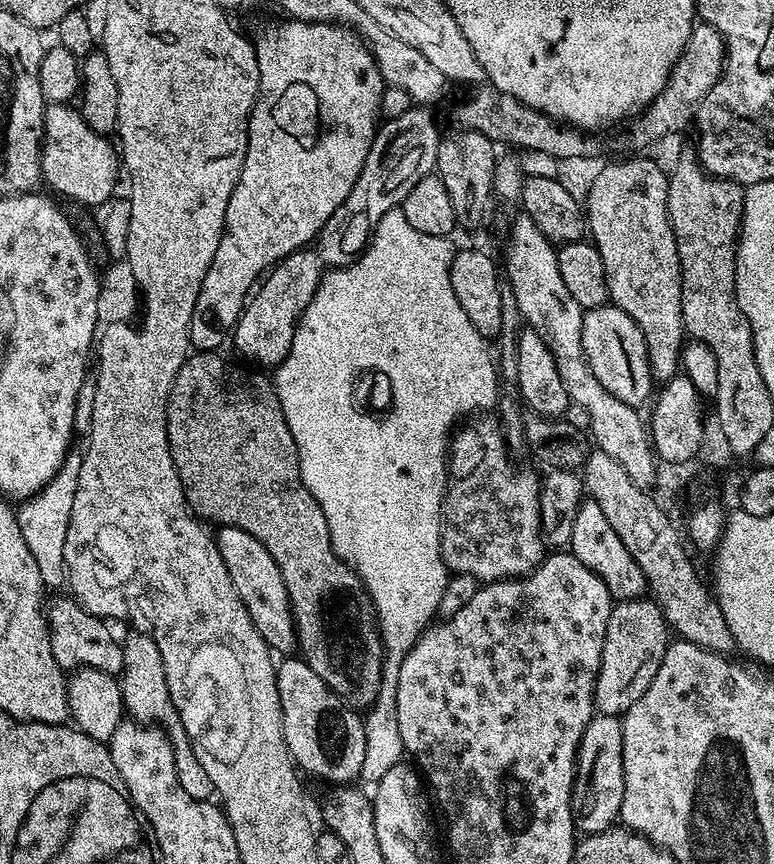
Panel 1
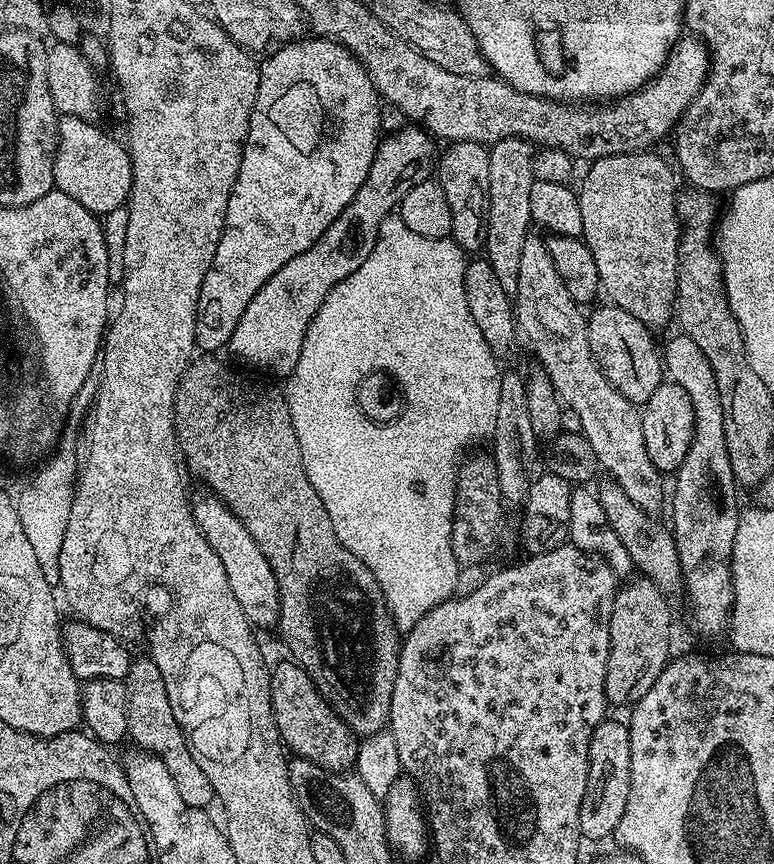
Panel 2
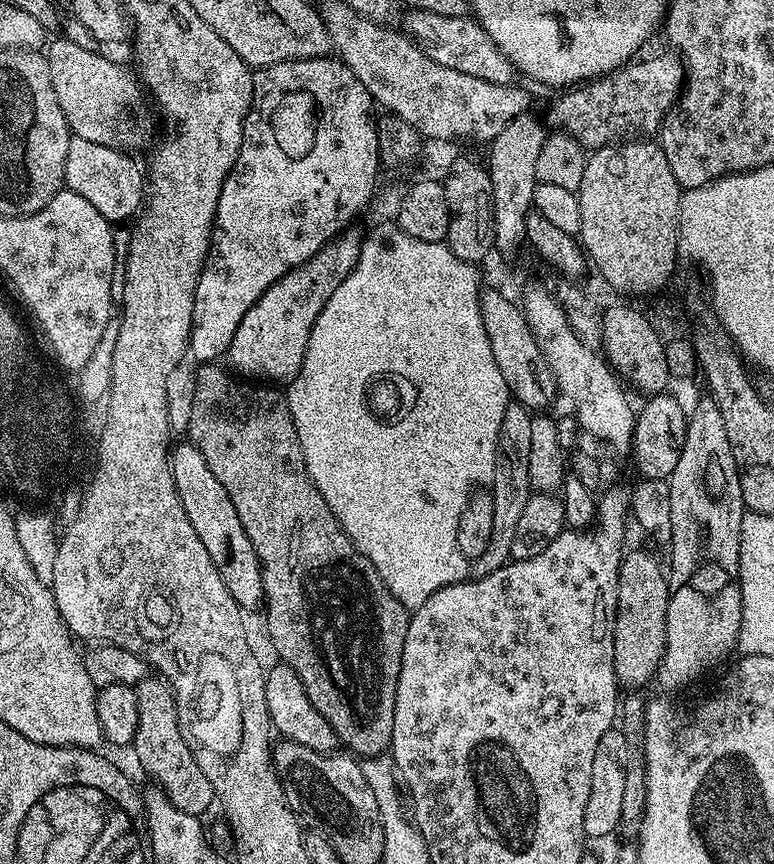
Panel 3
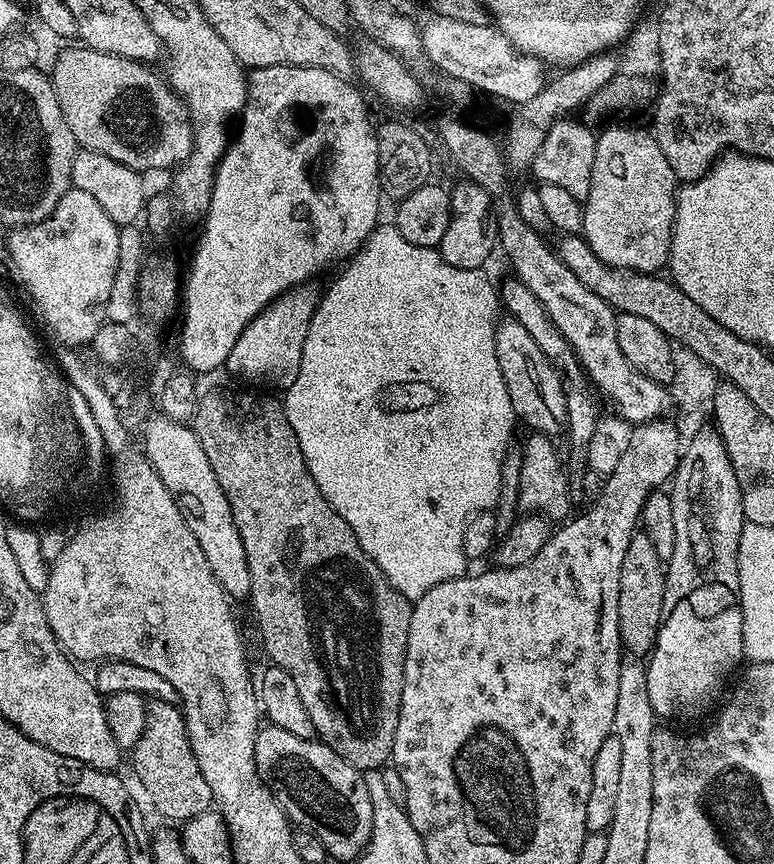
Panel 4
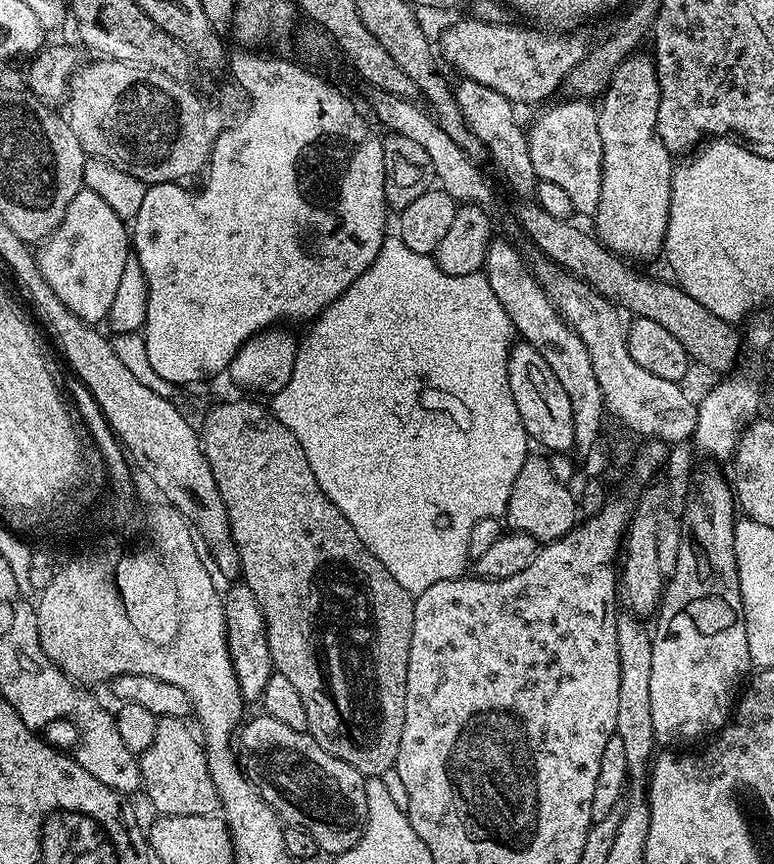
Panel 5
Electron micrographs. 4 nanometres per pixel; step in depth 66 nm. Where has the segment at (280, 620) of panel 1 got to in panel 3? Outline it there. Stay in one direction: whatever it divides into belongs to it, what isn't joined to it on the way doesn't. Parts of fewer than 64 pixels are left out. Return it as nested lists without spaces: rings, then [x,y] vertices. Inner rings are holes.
[[[185,442],[171,449],[172,477],[178,490],[178,498],[183,502],[186,518],[190,518],[190,526],[202,538],[202,546],[206,546],[206,554],[214,562],[214,566],[222,574],[222,582],[226,582],[226,590],[230,590],[230,598],[242,610],[259,609],[264,599],[262,574],[258,554],[254,554],[254,546],[250,538],[246,538],[246,530],[242,530],[242,521],[238,518],[238,510],[234,510],[234,502],[230,502],[230,494],[218,478],[214,478],[214,470],[206,466],[206,458],[196,445]]]

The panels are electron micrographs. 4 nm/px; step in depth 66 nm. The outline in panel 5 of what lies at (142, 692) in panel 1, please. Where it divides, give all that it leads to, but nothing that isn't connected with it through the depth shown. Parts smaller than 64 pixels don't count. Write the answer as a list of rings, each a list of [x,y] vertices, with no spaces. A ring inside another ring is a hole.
[[[162,716],[156,721],[154,742],[146,746],[144,752],[139,753],[140,783],[143,795],[148,795],[148,800],[157,808],[161,816],[178,815],[210,815],[215,816],[221,811],[218,792],[215,790],[214,781],[207,768],[207,754],[203,743],[198,739],[197,733],[188,729],[187,719],[179,716]]]

